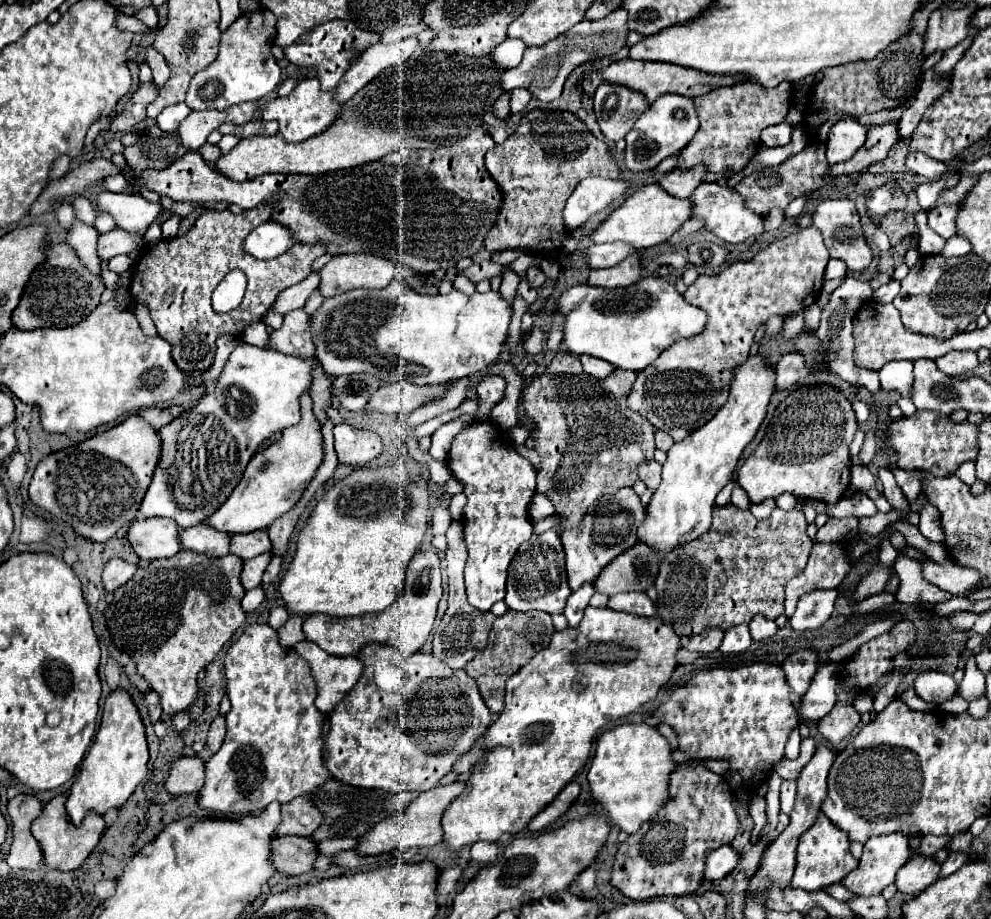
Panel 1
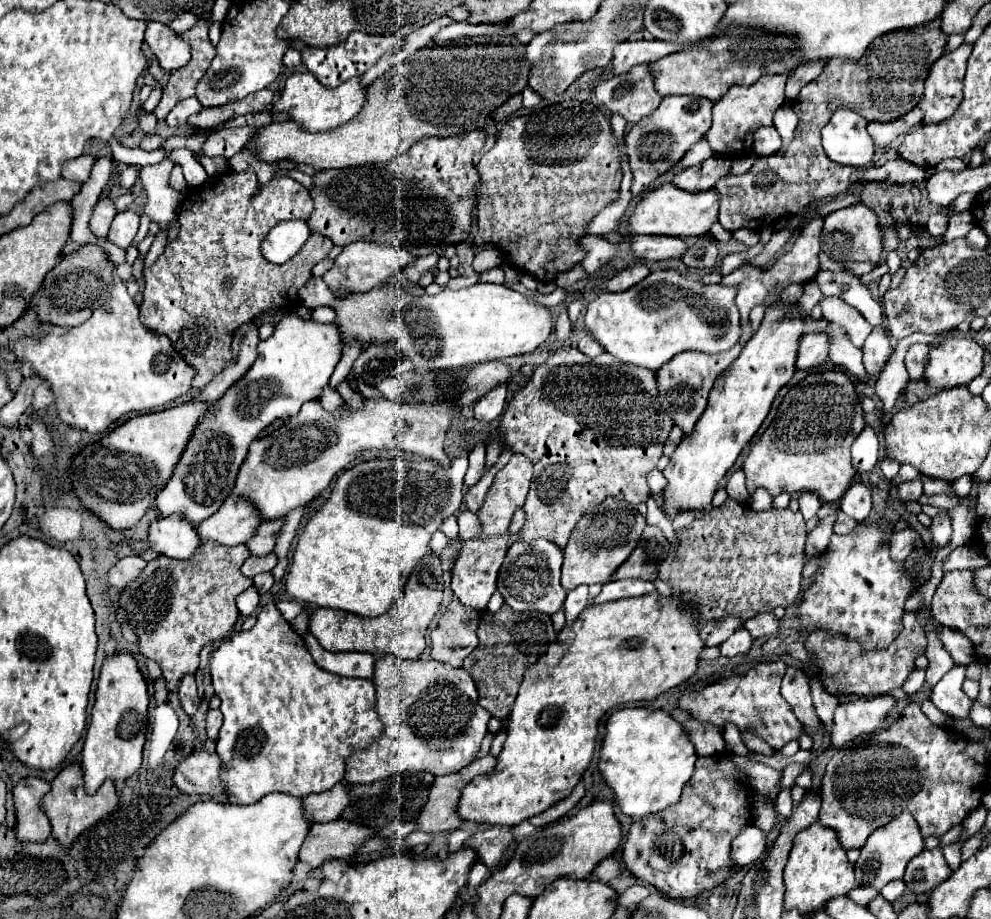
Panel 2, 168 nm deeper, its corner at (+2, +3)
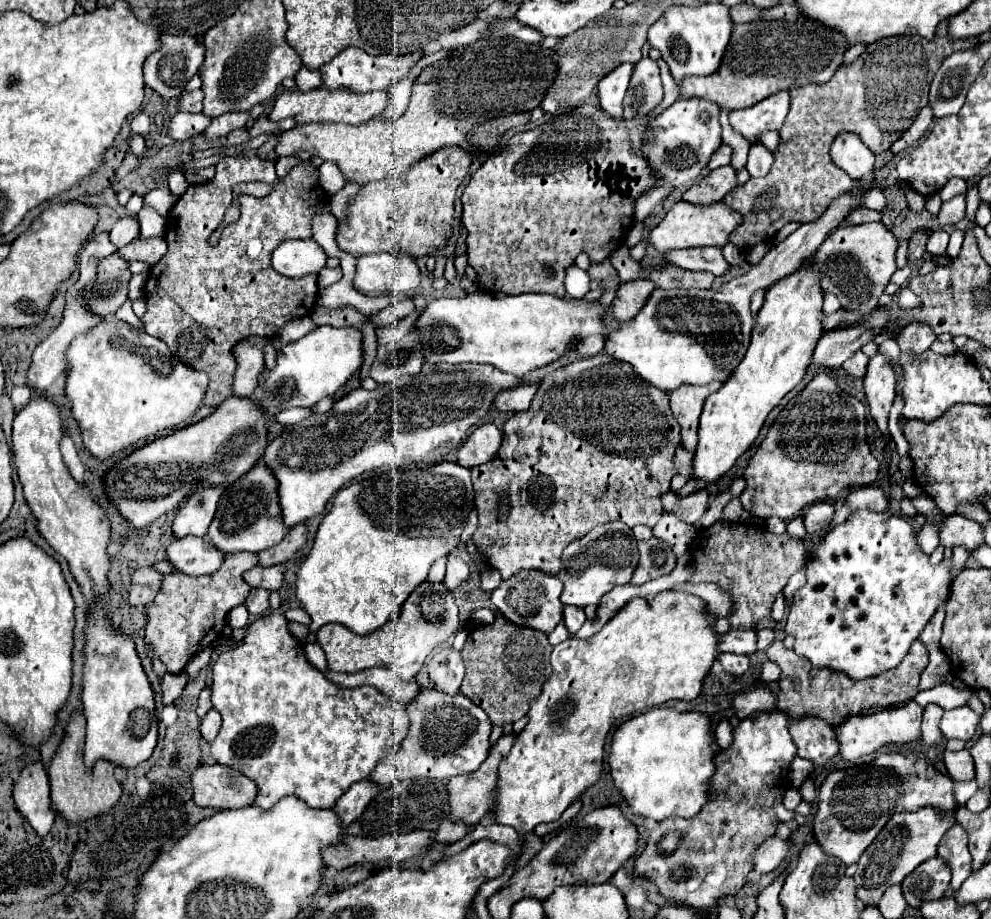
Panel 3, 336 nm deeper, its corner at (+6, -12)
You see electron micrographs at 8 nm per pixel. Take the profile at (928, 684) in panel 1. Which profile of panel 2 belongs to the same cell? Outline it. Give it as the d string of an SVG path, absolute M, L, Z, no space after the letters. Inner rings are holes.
M957 665L931 691L931 701L935 703L935 707L939 707L943 713L955 719L969 719L969 711L975 703L963 693L961 689L963 679L965 679L965 665Z

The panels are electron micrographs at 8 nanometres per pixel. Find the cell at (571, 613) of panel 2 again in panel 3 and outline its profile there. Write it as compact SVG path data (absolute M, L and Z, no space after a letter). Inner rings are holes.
M565 606L565 610L563 610L563 622L565 622L569 634L575 634L575 632L583 626L583 622L585 622L585 612L583 612L583 608Z

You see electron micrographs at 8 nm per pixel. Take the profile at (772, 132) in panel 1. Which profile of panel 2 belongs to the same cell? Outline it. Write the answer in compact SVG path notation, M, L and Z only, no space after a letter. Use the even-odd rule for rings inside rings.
M763 127L755 131L753 137L753 149L759 157L769 157L781 149L781 137L775 127Z

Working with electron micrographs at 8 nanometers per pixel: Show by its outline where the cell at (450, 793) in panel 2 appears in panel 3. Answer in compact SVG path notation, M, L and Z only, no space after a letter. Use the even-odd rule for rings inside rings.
M503 734L497 744L491 748L491 754L487 756L487 760L473 772L473 774L467 774L467 776L457 776L457 778L451 778L447 782L447 794L451 796L451 812L449 812L449 820L451 822L461 822L465 824L467 828L469 826L475 826L481 822L483 816L487 816L491 812L491 800L493 800L493 788L497 784L497 766L499 762L511 752L511 746L513 746L513 740L515 736L513 734Z

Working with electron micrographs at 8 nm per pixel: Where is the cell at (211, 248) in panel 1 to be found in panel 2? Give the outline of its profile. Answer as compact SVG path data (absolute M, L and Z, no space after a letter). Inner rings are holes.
M225 171L225 173L219 175L219 177L209 177L201 187L189 187L189 191L187 191L187 195L185 195L185 199L183 199L183 203L181 203L181 209L179 209L179 225L181 225L181 227L179 227L177 239L171 241L171 243L167 243L167 247L165 247L165 251L159 255L159 259L145 271L145 291L143 291L143 301L141 301L141 305L139 305L139 311L141 311L141 321L143 321L143 325L145 325L147 329L153 329L155 333L167 335L167 337L171 339L171 343L175 345L177 353L183 355L183 359L197 371L197 375L195 375L195 379L193 379L193 387L203 389L217 373L221 373L221 371L227 367L227 363L231 361L231 339L233 339L233 333L235 333L235 329L237 329L239 325L243 325L243 323L247 323L247 321L253 321L255 317L267 313L269 309L293 311L297 305L301 305L301 303L299 303L299 289L311 279L311 269L313 269L319 261L327 259L327 253L331 251L333 243L331 243L327 237L313 235L313 237L305 243L303 251L299 251L297 257L293 257L291 261L287 261L287 263L283 263L283 265L269 263L269 261L261 255L259 245L261 245L261 239L269 233L269 229L271 229L273 225L277 225L281 219L309 219L311 213L313 213L313 199L311 199L309 191L307 191L301 183L297 183L295 179L291 179L289 175L279 175L279 177L273 177L273 179L271 179L269 183L265 183L265 185L259 185L257 175L255 175L253 171L243 171L243 173ZM225 281L231 283L229 289L225 287Z

